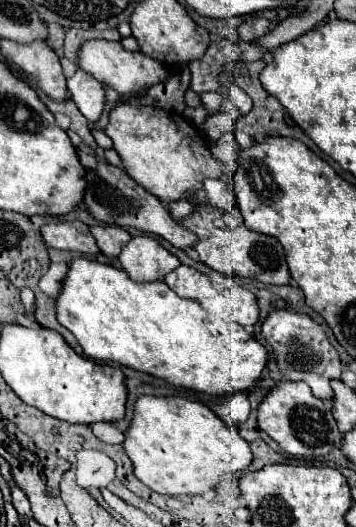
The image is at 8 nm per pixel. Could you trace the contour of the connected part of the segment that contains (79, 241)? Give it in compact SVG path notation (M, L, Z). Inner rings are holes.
M60 222L60 224L46 224L40 228L42 238L48 246L54 246L58 250L68 252L80 252L80 254L100 254L100 248L90 234L90 228L80 222L80 234L76 222Z

